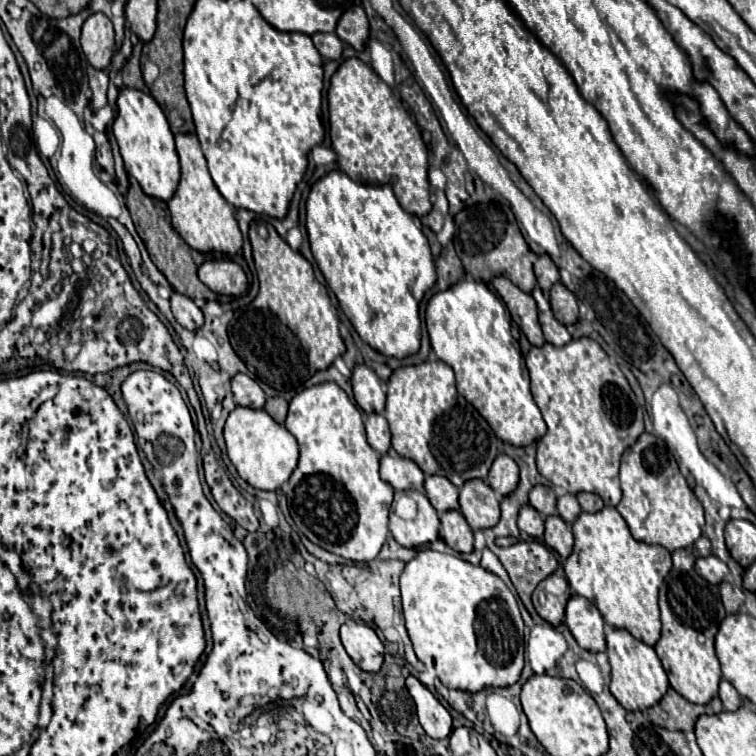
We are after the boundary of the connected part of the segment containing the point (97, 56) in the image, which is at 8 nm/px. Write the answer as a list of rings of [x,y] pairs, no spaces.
[[[89,15],[81,31],[81,47],[95,69],[105,69],[115,51],[115,31],[107,15]]]

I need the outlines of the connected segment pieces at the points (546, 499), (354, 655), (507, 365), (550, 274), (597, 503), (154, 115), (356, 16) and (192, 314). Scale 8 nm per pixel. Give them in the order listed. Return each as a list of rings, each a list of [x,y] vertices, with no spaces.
[[[535,485],[529,493],[529,505],[535,507],[541,515],[553,515],[557,513],[557,507],[555,507],[555,491],[551,487],[545,487],[545,485]]]
[[[347,619],[341,625],[341,641],[357,667],[369,673],[379,671],[379,667],[383,665],[385,647],[377,637],[377,633],[367,623]]]
[[[459,279],[449,289],[435,293],[427,303],[425,323],[435,355],[455,371],[457,391],[485,417],[501,441],[523,447],[545,435],[547,427],[529,391],[523,355],[511,337],[510,316],[485,283]]]
[[[539,255],[533,267],[535,267],[535,277],[537,277],[539,287],[543,289],[545,295],[549,295],[551,285],[559,281],[559,269],[557,269],[557,265],[551,261],[549,255]]]
[[[583,491],[583,493],[577,493],[577,501],[579,501],[581,509],[583,509],[583,511],[589,511],[589,513],[599,511],[599,509],[603,507],[601,497],[595,495],[595,493],[585,493],[585,491]]]
[[[123,87],[117,97],[117,117],[113,121],[113,135],[119,143],[127,173],[139,181],[141,189],[149,197],[157,197],[161,201],[171,199],[179,183],[179,157],[175,151],[175,141],[167,117],[163,115],[157,101],[139,89]]]
[[[359,5],[349,7],[341,15],[335,33],[339,35],[339,39],[347,41],[353,49],[361,51],[367,43],[367,37],[369,37],[369,21],[367,21],[363,7],[359,7]]]
[[[173,293],[171,295],[171,311],[173,311],[175,319],[189,331],[195,331],[195,329],[199,329],[203,325],[201,309],[187,295]]]

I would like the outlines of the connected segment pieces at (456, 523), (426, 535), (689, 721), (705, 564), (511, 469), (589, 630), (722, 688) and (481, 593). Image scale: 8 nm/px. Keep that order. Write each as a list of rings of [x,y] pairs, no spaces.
[[[459,511],[441,513],[441,539],[459,553],[473,551],[473,529]]]
[[[409,489],[409,491],[401,491],[401,493],[409,495],[417,503],[417,517],[407,521],[395,513],[389,515],[389,531],[395,537],[395,541],[401,543],[403,547],[421,547],[421,545],[435,541],[439,537],[439,533],[437,533],[439,515],[437,515],[435,507],[431,505],[431,501],[427,499],[427,495],[417,489]]]
[[[667,689],[667,693],[663,695],[663,699],[647,709],[647,717],[651,719],[651,723],[661,725],[665,729],[679,729],[679,731],[689,731],[693,729],[695,721],[699,715],[703,713],[717,713],[713,709],[711,703],[707,705],[695,705],[691,701],[687,701],[685,697],[681,697],[675,689]]]
[[[707,555],[707,557],[699,557],[695,561],[695,571],[699,575],[703,575],[703,579],[707,579],[709,583],[721,583],[729,569],[727,569],[727,565],[719,557]]]
[[[499,453],[495,457],[495,463],[491,465],[487,483],[499,495],[509,495],[517,487],[517,483],[519,483],[519,467],[513,461],[513,457],[509,457],[507,453]]]
[[[571,595],[565,609],[565,625],[583,649],[591,653],[605,651],[605,623],[591,601]]]
[[[721,679],[721,683],[719,683],[719,697],[721,697],[723,707],[725,707],[727,711],[735,711],[735,709],[741,707],[739,693],[737,693],[737,689],[735,689],[727,679]]]
[[[425,547],[405,563],[399,587],[413,649],[425,665],[435,669],[445,687],[475,693],[483,687],[507,687],[519,679],[523,669],[523,619],[513,593],[495,573],[455,555]]]

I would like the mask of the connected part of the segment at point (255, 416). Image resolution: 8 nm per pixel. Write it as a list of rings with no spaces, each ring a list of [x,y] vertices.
[[[237,405],[225,423],[225,443],[227,455],[235,465],[241,479],[245,479],[255,489],[277,491],[297,467],[297,441],[295,437],[279,425],[265,409],[249,409]]]

